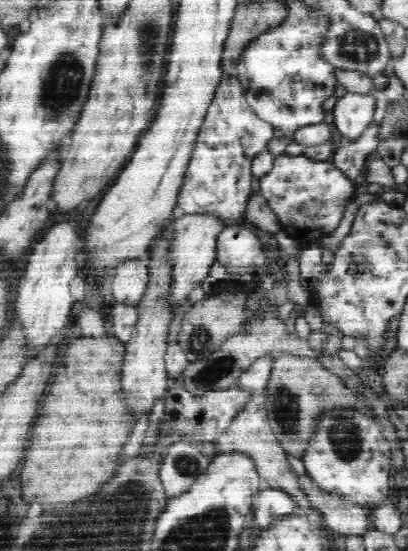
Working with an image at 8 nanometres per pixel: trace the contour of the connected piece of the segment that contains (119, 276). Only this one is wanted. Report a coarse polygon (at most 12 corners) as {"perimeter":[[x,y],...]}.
{"perimeter":[[149,257],[127,259],[111,275],[115,302],[136,308]]}

